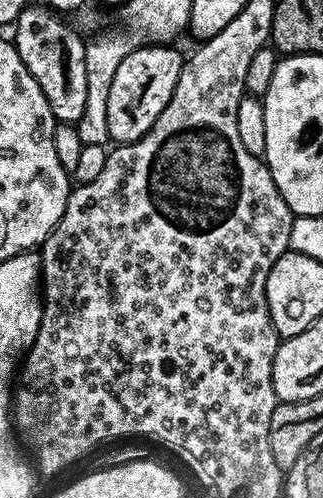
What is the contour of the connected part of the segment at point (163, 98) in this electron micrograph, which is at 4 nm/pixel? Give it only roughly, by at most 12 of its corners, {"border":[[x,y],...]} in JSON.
{"border":[[135,48],[109,86],[116,145],[140,140],[173,98],[184,53]]}

